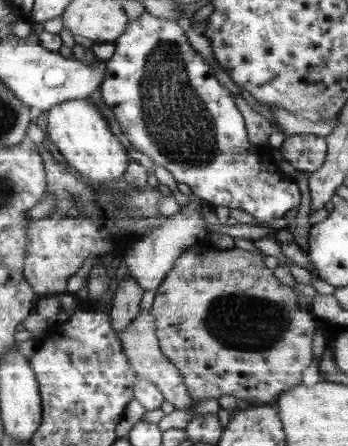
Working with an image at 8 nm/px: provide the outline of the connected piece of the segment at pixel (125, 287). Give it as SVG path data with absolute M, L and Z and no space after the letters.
M128 273L117 284L115 297L111 301L111 325L116 334L128 326L128 323L140 312L140 300L145 290L139 287L138 281Z

